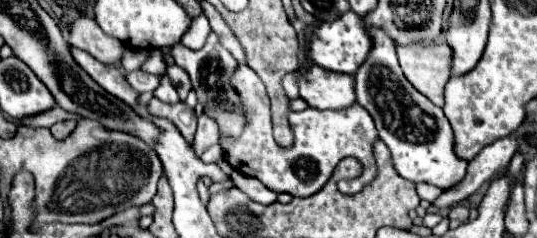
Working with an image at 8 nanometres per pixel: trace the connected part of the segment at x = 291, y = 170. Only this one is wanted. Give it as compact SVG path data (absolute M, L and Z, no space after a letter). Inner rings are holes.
M238 65L234 71L234 79L230 79L230 83L234 83L238 97L242 97L242 109L246 115L246 125L240 137L234 139L222 135L220 139L224 159L232 169L240 171L242 175L260 179L274 193L290 193L292 197L310 197L316 191L320 191L332 177L332 171L338 165L338 161L342 161L344 157L358 159L362 165L362 173L351 180L340 180L337 187L341 193L358 193L374 179L376 163L372 155L372 145L378 139L378 131L368 111L362 109L358 103L340 111L318 111L308 107L304 111L290 113L288 119L290 129L294 131L294 143L292 147L280 147L272 135L270 101L260 77L248 65Z

